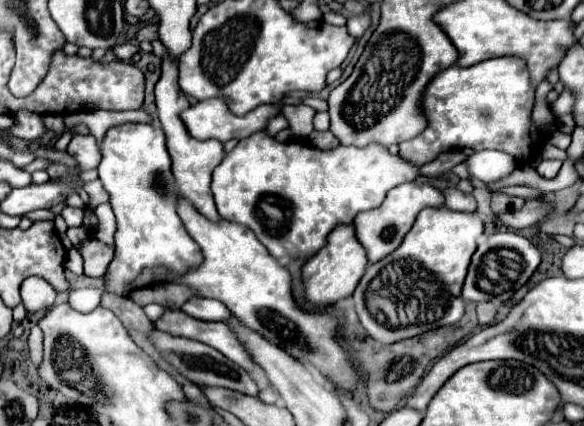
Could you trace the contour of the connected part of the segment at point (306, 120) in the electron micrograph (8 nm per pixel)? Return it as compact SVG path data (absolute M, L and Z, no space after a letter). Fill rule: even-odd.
M298 104L298 106L282 106L284 116L290 122L290 130L294 132L294 136L298 138L306 138L314 128L312 128L312 118L316 114L316 110L312 110L306 104Z

